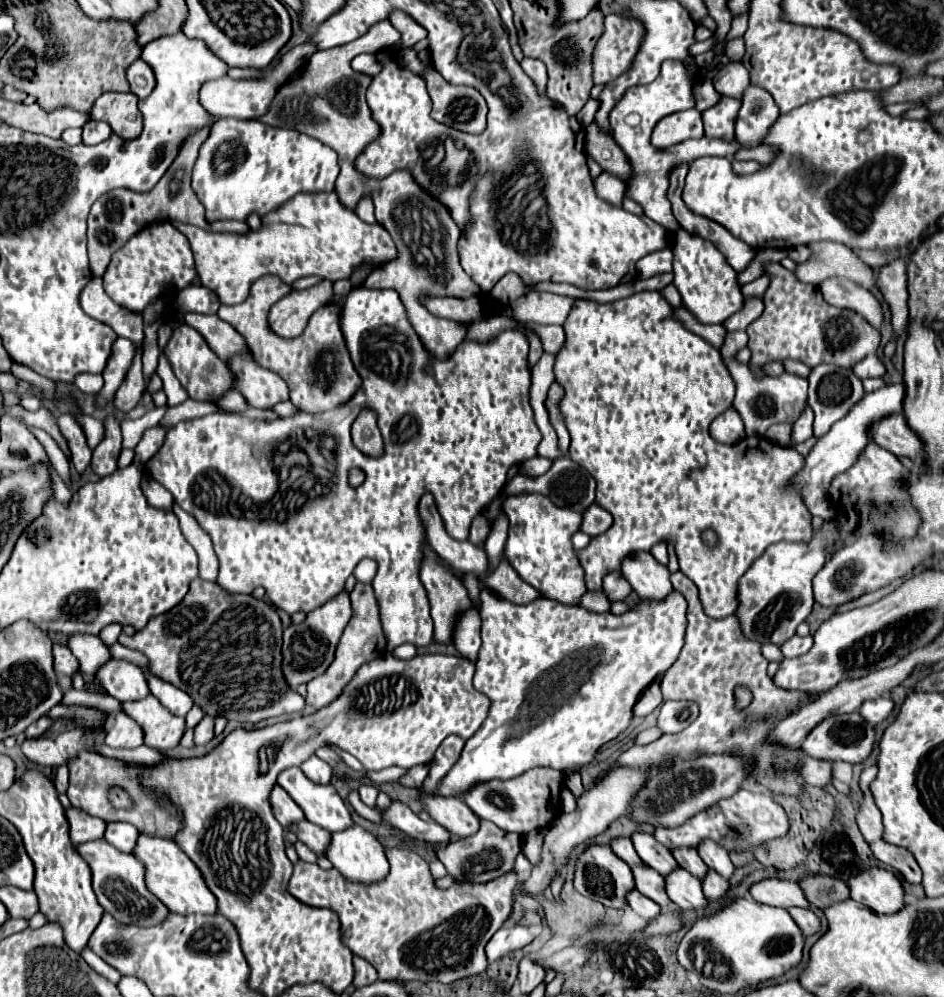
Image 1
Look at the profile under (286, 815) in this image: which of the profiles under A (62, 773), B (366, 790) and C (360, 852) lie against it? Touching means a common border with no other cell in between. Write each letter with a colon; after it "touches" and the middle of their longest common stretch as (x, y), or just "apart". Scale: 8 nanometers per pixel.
A: apart
B: apart
C: apart

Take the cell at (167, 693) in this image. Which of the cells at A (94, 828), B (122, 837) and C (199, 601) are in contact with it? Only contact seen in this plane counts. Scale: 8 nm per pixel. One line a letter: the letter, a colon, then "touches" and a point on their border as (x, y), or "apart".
A: apart
B: apart
C: touches (172, 685)

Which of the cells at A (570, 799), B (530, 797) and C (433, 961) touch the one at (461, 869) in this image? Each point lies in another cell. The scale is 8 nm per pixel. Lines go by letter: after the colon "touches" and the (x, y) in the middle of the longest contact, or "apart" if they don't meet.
A: apart
B: touches (501, 827)
C: touches (485, 881)

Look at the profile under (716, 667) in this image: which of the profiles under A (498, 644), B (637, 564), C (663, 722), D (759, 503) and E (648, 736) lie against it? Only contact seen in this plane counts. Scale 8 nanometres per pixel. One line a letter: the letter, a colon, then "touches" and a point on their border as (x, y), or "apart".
A: touches (685, 629)
B: touches (671, 583)
C: touches (692, 722)
D: touches (700, 600)
E: touches (648, 743)

